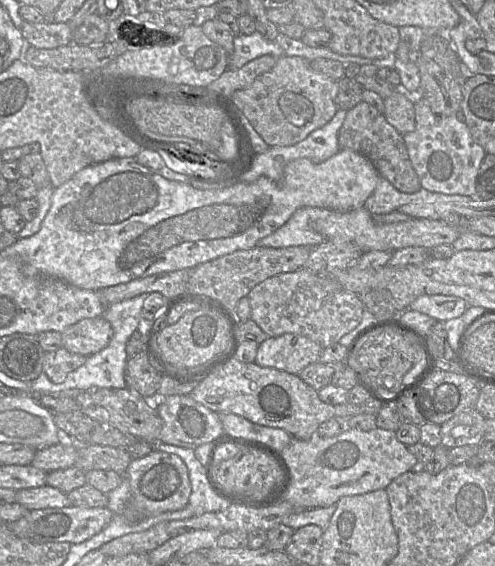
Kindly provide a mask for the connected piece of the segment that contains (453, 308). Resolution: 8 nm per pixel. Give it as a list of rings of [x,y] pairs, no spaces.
[[[424,294],[417,297],[408,309],[424,313],[436,321],[445,322],[462,316],[467,307],[467,302],[460,297]]]

